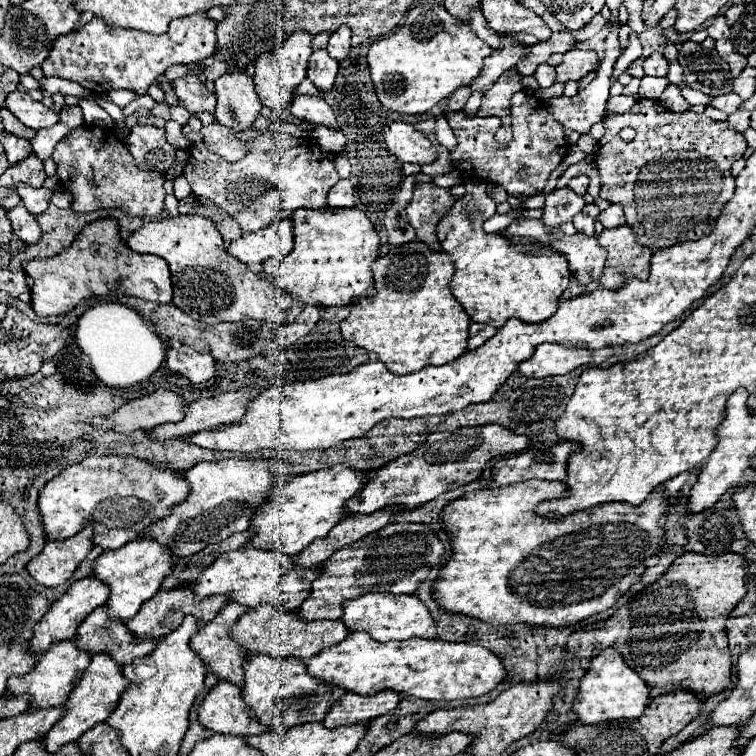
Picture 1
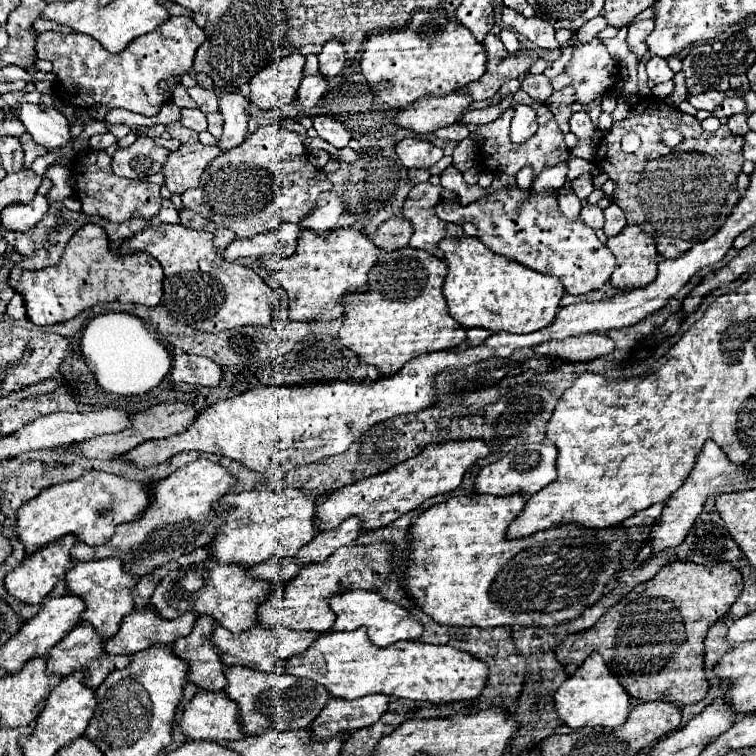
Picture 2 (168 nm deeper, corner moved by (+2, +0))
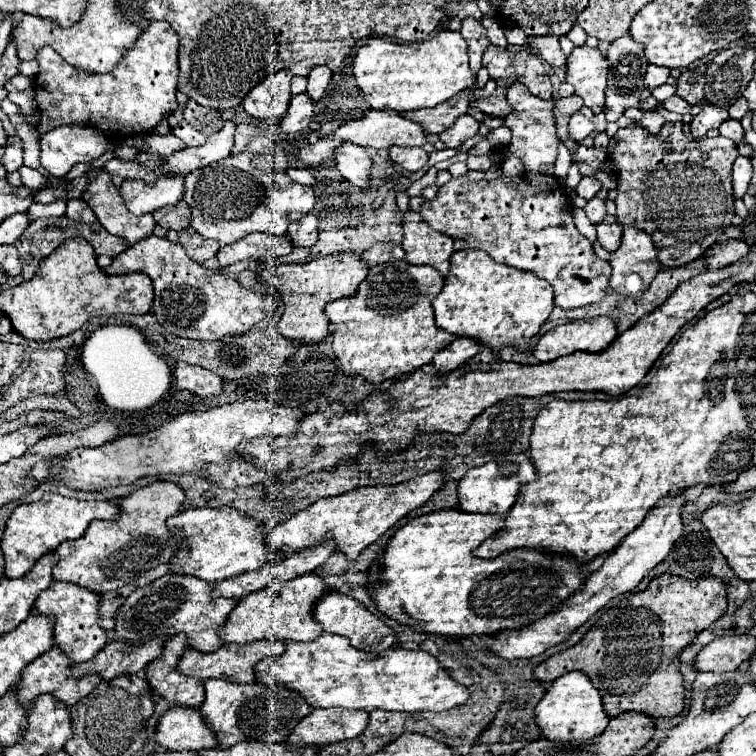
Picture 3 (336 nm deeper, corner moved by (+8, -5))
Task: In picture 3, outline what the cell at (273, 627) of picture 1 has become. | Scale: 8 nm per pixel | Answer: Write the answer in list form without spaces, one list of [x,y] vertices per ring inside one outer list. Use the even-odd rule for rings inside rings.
[[[252,642],[252,644],[224,644],[216,652],[210,654],[198,654],[196,650],[186,650],[182,658],[178,660],[178,672],[184,676],[192,676],[200,682],[208,678],[222,678],[226,682],[238,682],[238,684],[250,684],[254,682],[254,664],[264,658],[280,656],[286,650],[286,642]]]

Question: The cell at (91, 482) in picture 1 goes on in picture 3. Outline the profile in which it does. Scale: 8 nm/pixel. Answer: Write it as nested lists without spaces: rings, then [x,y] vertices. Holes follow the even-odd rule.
[[[44,494],[42,500],[32,504],[20,504],[4,530],[2,536],[2,552],[4,552],[4,576],[6,578],[22,578],[22,574],[30,572],[34,562],[54,552],[60,542],[64,540],[76,540],[86,532],[86,526],[90,526],[92,520],[110,520],[118,516],[116,502],[88,502],[88,500],[76,500],[66,498],[60,494]]]

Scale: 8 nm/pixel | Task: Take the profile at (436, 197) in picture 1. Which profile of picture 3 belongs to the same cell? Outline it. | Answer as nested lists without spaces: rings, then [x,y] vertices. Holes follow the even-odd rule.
[[[408,210],[402,216],[402,228],[404,228],[404,240],[402,248],[406,252],[408,264],[428,264],[436,268],[442,276],[448,274],[450,268],[450,256],[452,256],[452,238],[446,238],[444,234],[438,234],[436,230],[430,230],[426,222],[422,222],[422,216],[418,212]]]

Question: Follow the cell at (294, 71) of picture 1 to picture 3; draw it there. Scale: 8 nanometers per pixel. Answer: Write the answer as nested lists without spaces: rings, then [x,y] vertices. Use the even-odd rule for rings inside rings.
[[[280,70],[274,76],[266,78],[250,94],[246,94],[242,106],[248,112],[248,116],[258,120],[276,120],[282,118],[290,104],[290,78],[292,74],[288,70]]]

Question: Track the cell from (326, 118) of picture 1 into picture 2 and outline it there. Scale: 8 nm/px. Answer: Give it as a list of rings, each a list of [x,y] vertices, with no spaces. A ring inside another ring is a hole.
[[[326,115],[314,117],[314,129],[322,139],[326,139],[330,145],[334,145],[338,149],[346,147],[348,141],[350,141],[350,131],[346,131],[338,121],[334,121]]]

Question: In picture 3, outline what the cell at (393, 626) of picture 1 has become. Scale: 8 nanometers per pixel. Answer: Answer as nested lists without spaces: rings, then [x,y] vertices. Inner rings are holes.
[[[330,592],[324,594],[316,606],[314,606],[314,620],[324,628],[324,632],[330,634],[340,634],[350,638],[352,646],[364,652],[382,652],[394,646],[394,632],[382,622],[378,620],[374,614],[370,614],[362,604],[358,604],[354,598],[340,594],[340,592]]]

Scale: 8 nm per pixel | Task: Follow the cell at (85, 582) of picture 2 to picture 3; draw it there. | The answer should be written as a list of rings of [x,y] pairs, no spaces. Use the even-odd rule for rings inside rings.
[[[54,580],[48,590],[36,598],[32,612],[40,616],[54,616],[54,646],[68,656],[70,664],[94,658],[94,654],[102,650],[106,642],[106,632],[98,626],[98,596],[90,590],[82,590],[70,582]]]

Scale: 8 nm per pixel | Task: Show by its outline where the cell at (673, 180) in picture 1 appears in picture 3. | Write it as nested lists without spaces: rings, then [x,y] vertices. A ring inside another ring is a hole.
[[[682,122],[674,126],[666,124],[658,136],[648,134],[642,126],[620,128],[614,138],[618,144],[610,154],[610,162],[618,180],[618,224],[638,226],[644,230],[652,238],[658,260],[664,266],[676,268],[702,258],[704,252],[716,244],[724,230],[736,220],[732,196],[732,164],[738,158],[736,144],[728,140],[726,158],[724,140],[706,138],[704,142],[694,142],[684,136]],[[662,142],[668,142],[670,150],[664,150]],[[702,152],[710,152],[708,170],[706,166],[702,168],[702,164],[706,164],[702,162]],[[718,152],[724,156],[714,158]]]

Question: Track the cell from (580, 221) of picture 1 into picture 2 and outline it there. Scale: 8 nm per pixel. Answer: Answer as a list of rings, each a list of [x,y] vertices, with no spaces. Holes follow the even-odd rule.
[[[584,205],[582,211],[580,211],[580,219],[588,227],[592,227],[594,231],[600,229],[602,223],[604,223],[604,215],[602,215],[602,209],[598,205]]]

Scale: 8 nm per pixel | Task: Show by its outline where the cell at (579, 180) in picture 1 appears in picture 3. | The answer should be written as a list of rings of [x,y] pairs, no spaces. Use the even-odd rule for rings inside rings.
[[[584,176],[584,178],[580,180],[578,188],[576,188],[576,194],[582,196],[582,198],[586,198],[586,200],[590,200],[590,198],[594,198],[594,196],[600,192],[600,188],[602,188],[602,184],[600,184],[598,178],[594,178],[594,176]]]

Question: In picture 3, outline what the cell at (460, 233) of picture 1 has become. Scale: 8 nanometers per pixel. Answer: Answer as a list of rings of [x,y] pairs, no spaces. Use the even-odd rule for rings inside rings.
[[[466,248],[450,256],[450,274],[432,306],[436,326],[446,332],[472,338],[492,352],[500,352],[504,346],[528,352],[530,338],[538,334],[554,308],[554,292],[536,274],[498,264],[486,252]]]

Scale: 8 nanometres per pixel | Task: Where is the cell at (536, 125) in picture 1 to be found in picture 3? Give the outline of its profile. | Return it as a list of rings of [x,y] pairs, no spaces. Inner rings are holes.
[[[520,82],[512,84],[508,88],[508,104],[512,106],[512,114],[508,114],[504,118],[504,124],[512,130],[512,140],[510,146],[506,150],[502,150],[502,156],[518,156],[524,162],[524,168],[530,172],[544,172],[544,174],[552,174],[554,172],[554,162],[558,156],[558,132],[556,132],[556,118],[554,118],[554,102],[548,100],[540,100],[536,96],[532,96],[526,86],[522,86]]]

